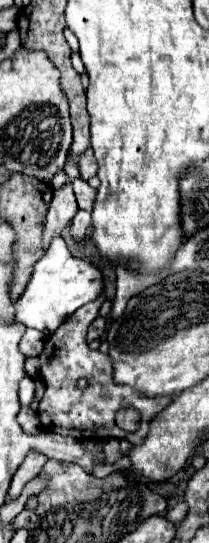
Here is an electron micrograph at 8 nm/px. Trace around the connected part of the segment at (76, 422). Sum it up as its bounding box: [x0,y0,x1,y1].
[38,294,172,446]

